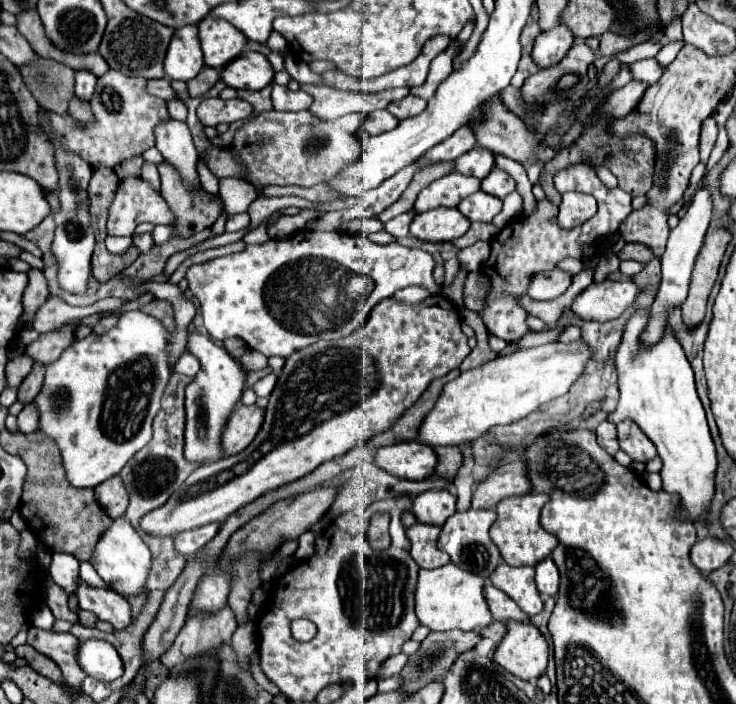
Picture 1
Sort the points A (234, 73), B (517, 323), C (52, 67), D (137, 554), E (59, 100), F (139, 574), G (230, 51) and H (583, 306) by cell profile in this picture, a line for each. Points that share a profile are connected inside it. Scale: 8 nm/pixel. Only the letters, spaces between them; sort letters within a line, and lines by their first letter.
A
B
C E
D F
G
H

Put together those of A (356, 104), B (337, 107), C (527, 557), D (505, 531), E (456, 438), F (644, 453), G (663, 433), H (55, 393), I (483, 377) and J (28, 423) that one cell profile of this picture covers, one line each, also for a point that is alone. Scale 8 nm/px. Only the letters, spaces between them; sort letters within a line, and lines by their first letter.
A B
C D
E I
F
G
H
J

